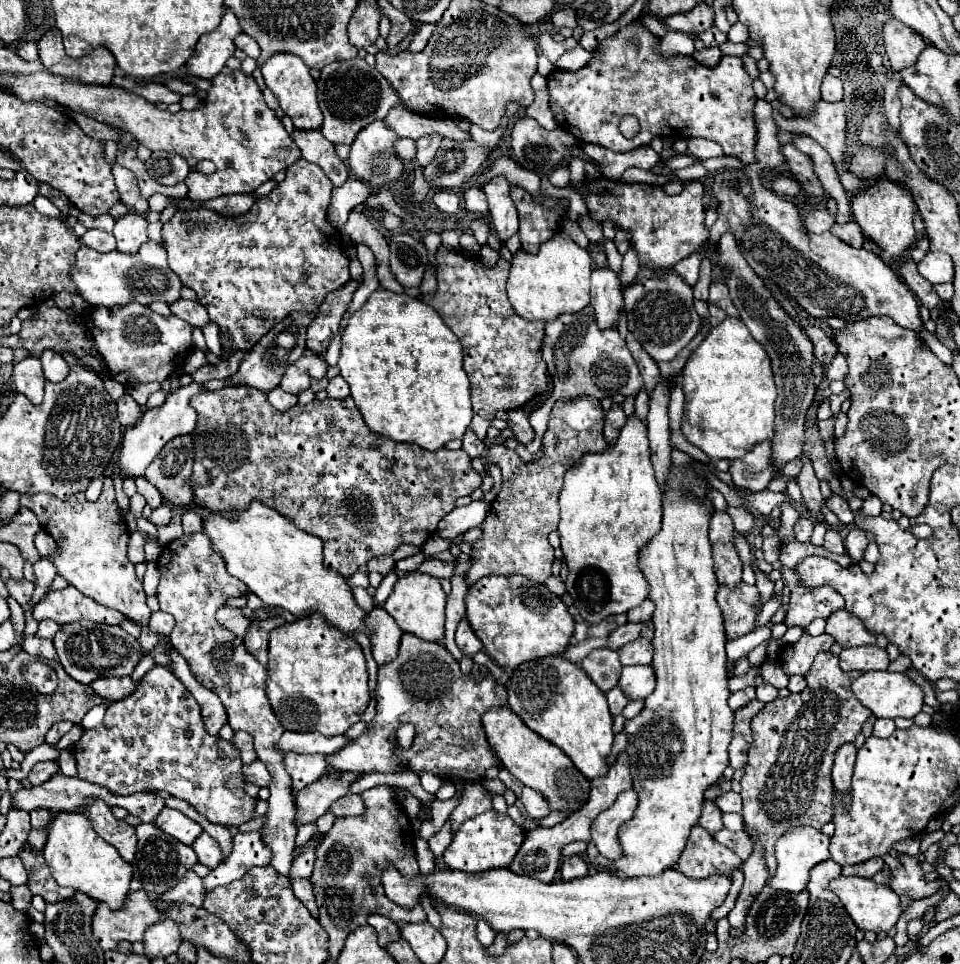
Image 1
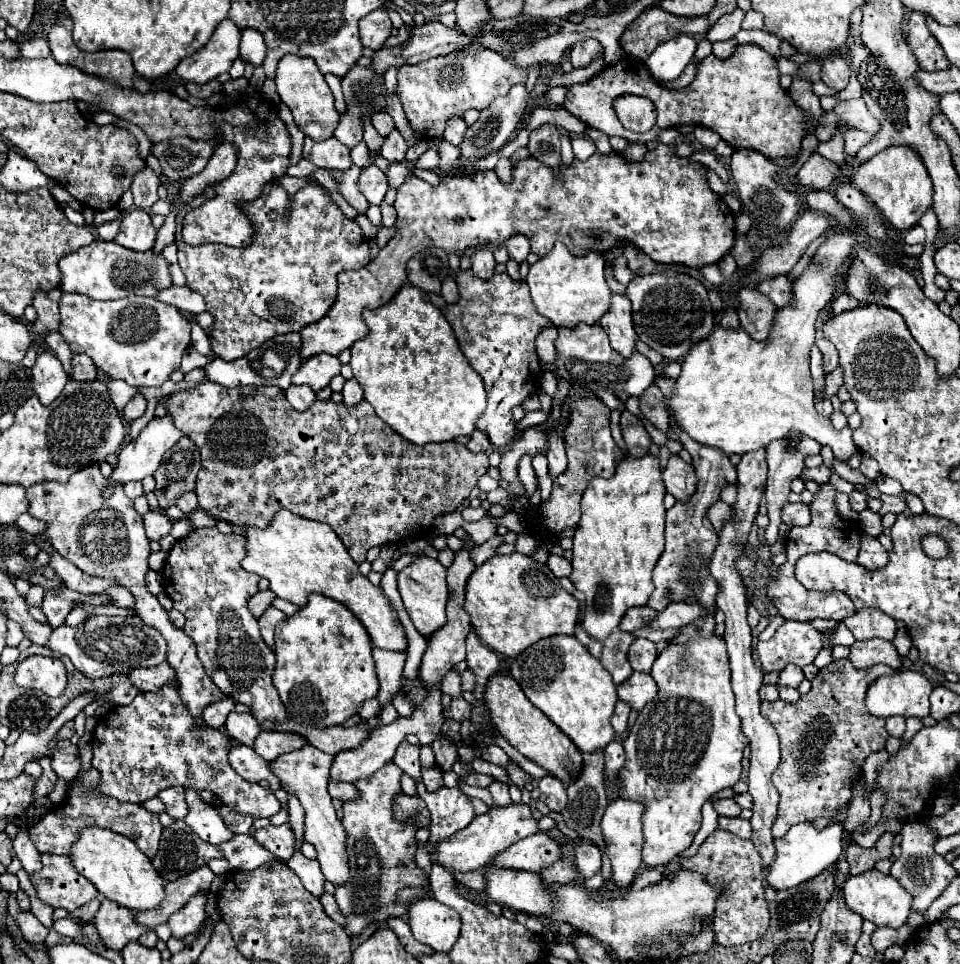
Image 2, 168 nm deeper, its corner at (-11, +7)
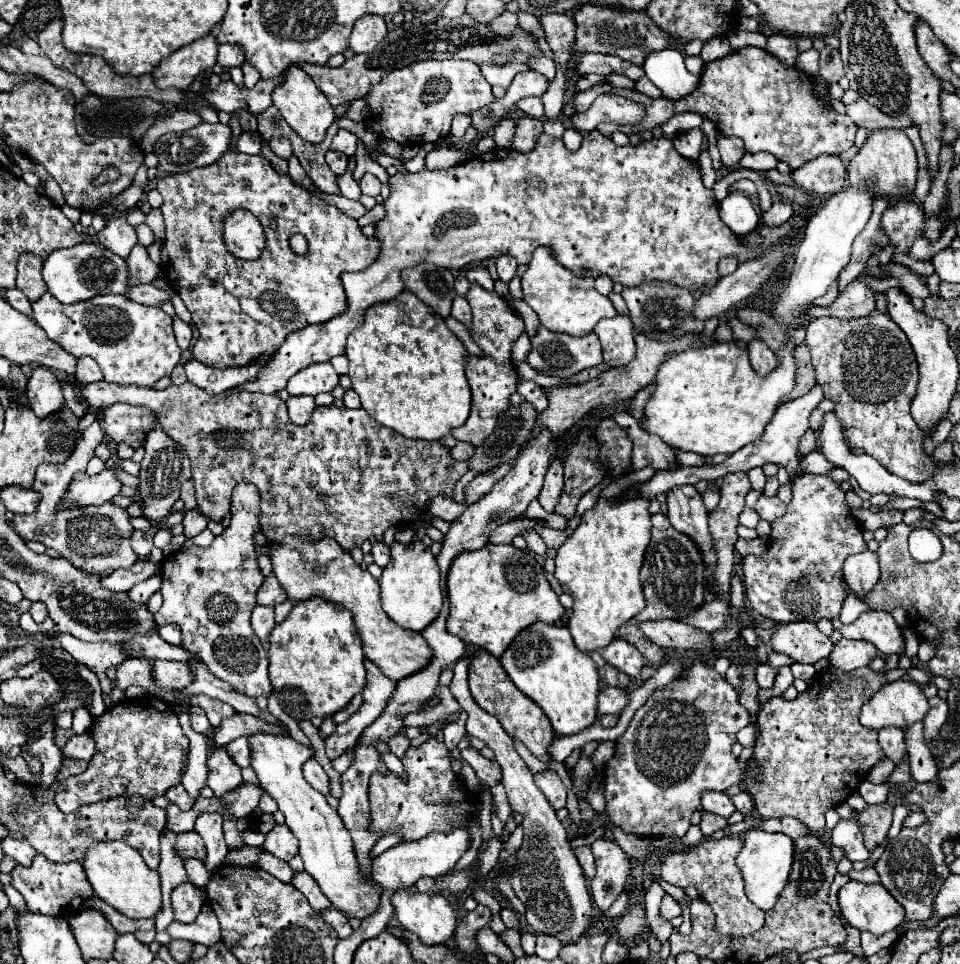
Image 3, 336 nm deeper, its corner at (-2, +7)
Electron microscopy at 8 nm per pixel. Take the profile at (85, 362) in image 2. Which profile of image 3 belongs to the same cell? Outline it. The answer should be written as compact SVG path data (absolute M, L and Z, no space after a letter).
M84 356L78 360L78 370L76 370L74 378L76 378L76 384L90 384L90 382L102 380L102 372L100 372L100 366L96 364L96 360Z

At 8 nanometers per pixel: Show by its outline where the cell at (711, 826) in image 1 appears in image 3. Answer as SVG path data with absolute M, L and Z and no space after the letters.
M704 792L702 796L702 806L706 812L712 812L712 814L718 814L718 816L724 816L728 818L736 808L732 804L732 800L726 796L726 792Z

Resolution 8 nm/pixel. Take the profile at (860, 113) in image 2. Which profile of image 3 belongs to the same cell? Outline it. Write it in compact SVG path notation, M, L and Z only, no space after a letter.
M856 100L852 104L846 106L848 108L848 116L862 128L866 130L880 130L880 128L908 128L912 126L912 120L908 120L908 116L888 116L884 112L880 112L880 108L872 108L872 104L868 104L866 100Z

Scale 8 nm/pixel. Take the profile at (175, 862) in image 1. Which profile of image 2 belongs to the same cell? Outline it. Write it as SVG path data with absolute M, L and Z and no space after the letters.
M175 820L171 826L163 828L161 844L151 864L163 882L171 882L205 866L211 858L221 858L221 852L191 832L183 820Z

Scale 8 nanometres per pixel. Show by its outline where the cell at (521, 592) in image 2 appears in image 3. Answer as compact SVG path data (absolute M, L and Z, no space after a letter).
M488 544L486 548L456 556L446 576L450 602L448 632L500 658L504 648L528 624L536 620L554 624L564 614L564 608L534 556L532 550L518 550L512 544Z

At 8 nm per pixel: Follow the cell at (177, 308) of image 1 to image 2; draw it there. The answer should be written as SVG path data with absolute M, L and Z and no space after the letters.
M171 286L167 290L163 290L157 300L165 302L165 304L171 304L179 310L185 310L185 312L191 312L191 314L201 314L205 312L205 300L199 292L193 292L191 288L179 288L179 286Z

